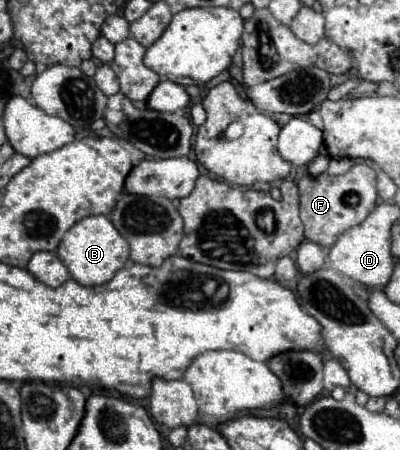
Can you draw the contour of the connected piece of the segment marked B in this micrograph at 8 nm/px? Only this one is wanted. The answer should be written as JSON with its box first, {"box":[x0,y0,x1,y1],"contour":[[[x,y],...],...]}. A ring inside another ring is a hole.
{"box":[58,215,130,285],"contour":[[[92,215],[78,221],[66,233],[66,237],[58,245],[58,253],[72,279],[76,279],[80,285],[102,285],[108,283],[128,263],[130,247],[106,215]]]}

